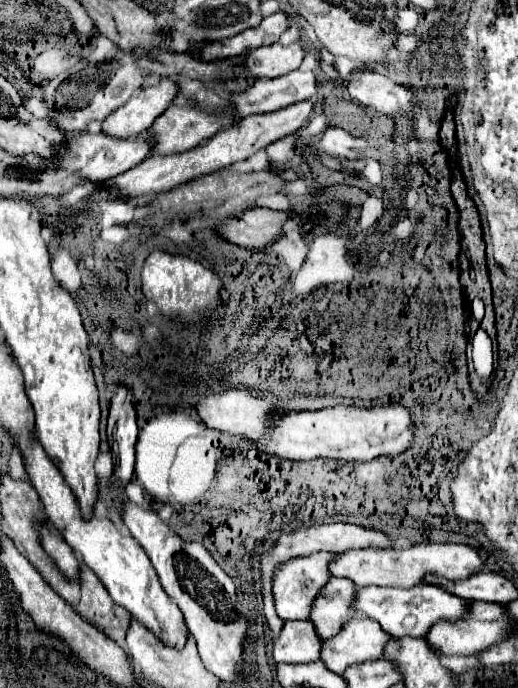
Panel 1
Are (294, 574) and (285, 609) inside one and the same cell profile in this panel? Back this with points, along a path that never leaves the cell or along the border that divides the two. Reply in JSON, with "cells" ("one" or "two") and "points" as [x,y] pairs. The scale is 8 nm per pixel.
{"cells":"one","points":[[287,592]]}

